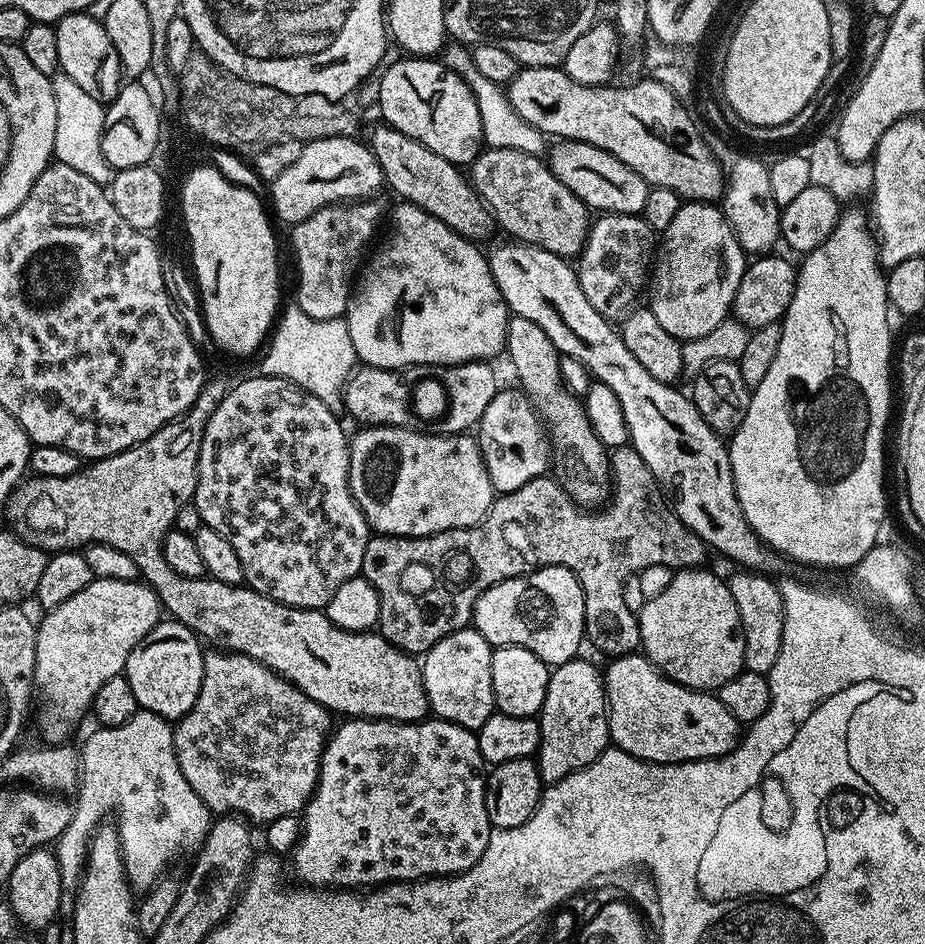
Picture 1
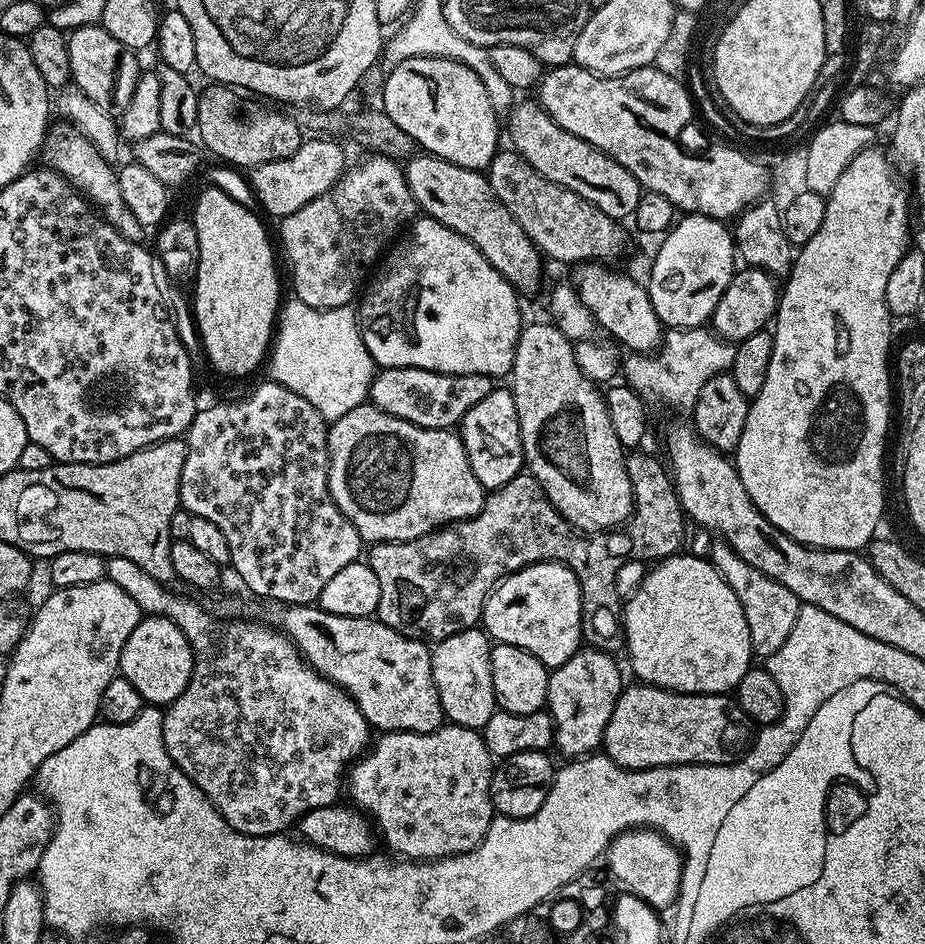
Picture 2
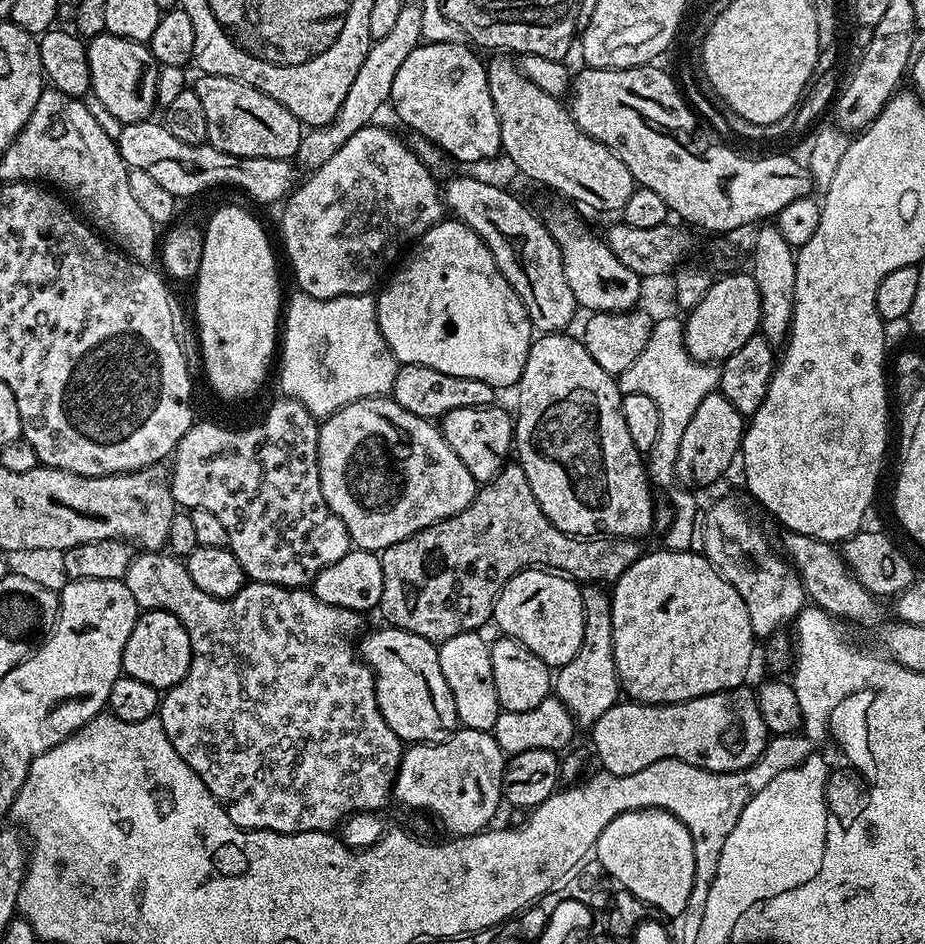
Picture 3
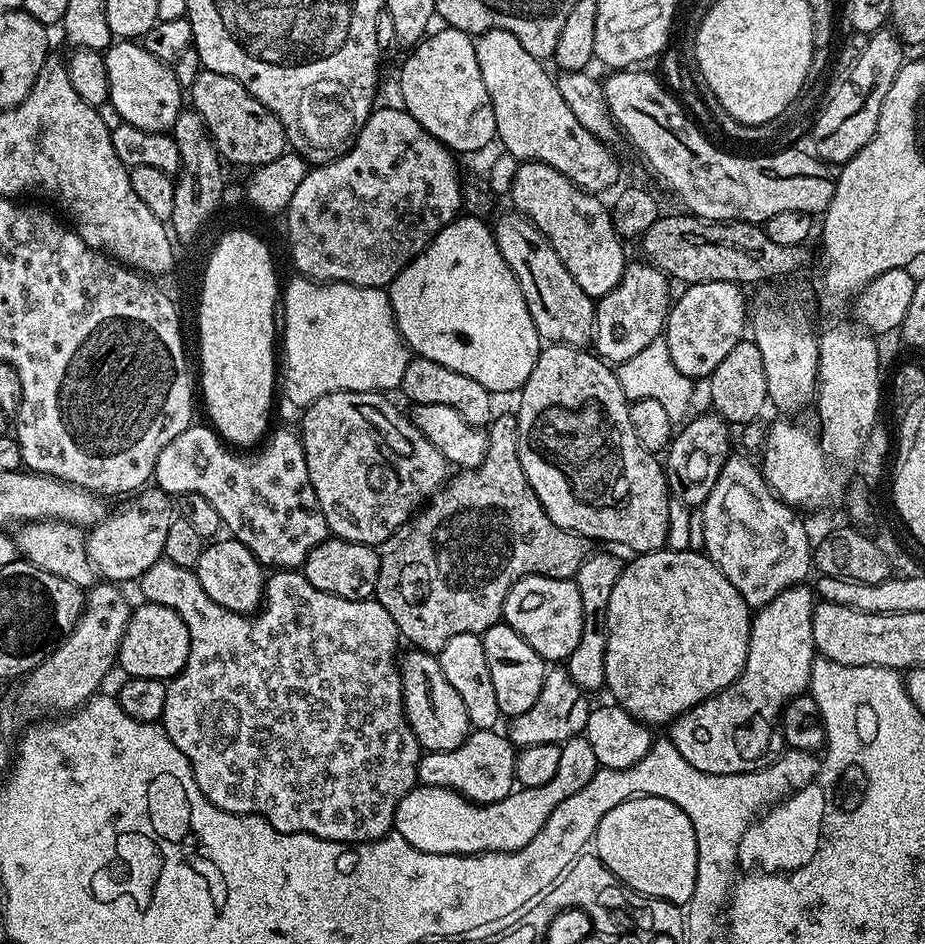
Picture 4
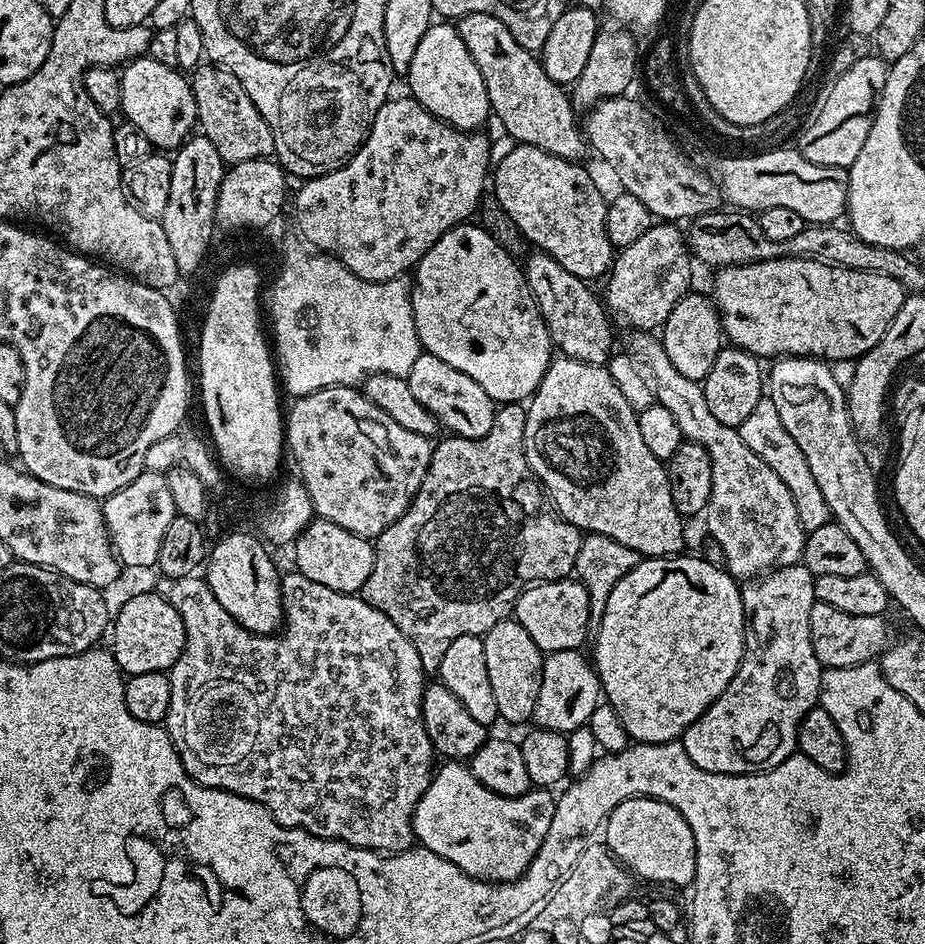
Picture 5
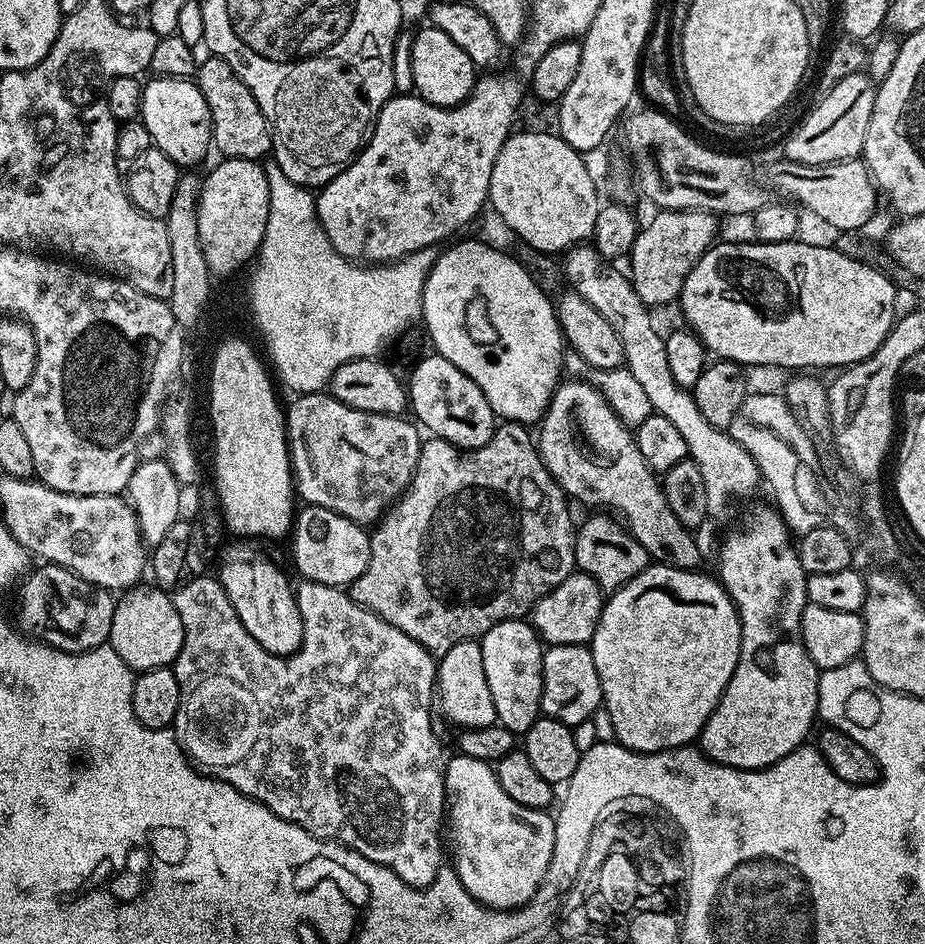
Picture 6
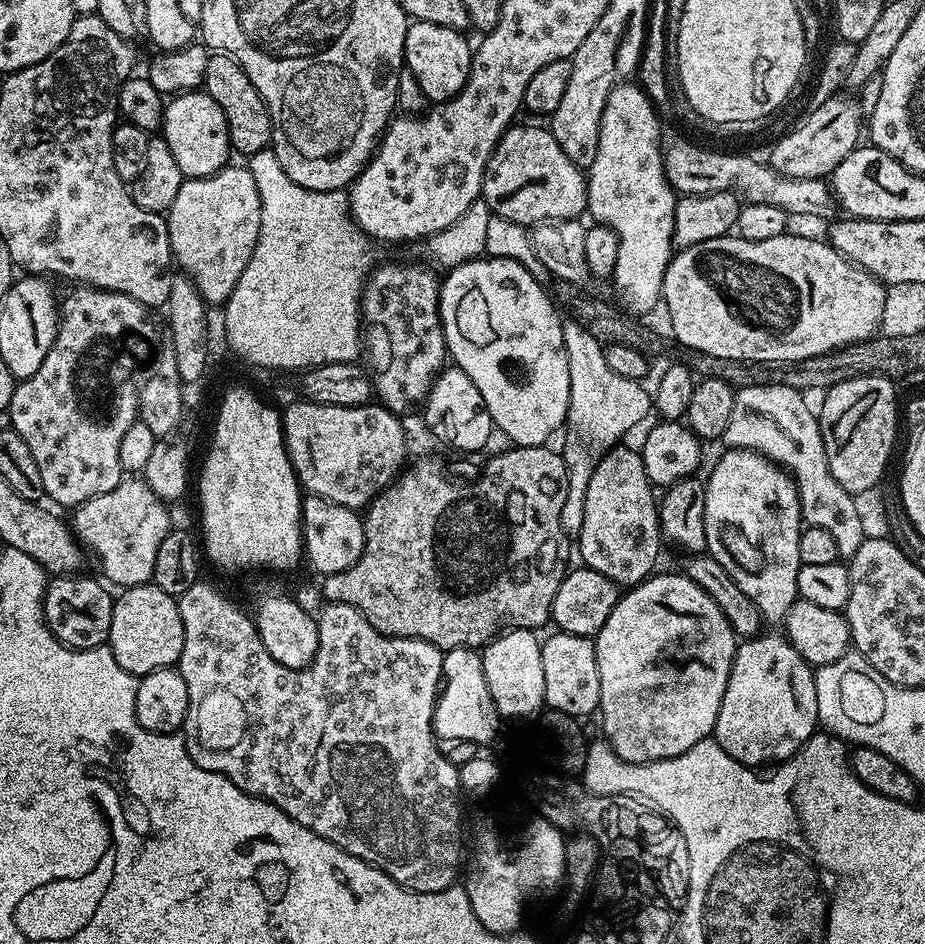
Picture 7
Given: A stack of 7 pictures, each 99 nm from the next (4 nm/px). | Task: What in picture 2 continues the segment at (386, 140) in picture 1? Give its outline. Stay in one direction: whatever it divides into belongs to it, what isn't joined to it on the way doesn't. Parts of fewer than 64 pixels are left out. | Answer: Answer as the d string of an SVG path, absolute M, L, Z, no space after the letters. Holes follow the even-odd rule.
M431 154L413 155L403 169L404 181L410 186L410 194L423 215L462 234L462 238L471 242L490 262L490 266L494 266L494 270L501 272L512 283L517 293L532 292L539 286L544 276L542 253L534 242L530 242L522 226L514 222L514 214L502 206L483 171L463 168Z

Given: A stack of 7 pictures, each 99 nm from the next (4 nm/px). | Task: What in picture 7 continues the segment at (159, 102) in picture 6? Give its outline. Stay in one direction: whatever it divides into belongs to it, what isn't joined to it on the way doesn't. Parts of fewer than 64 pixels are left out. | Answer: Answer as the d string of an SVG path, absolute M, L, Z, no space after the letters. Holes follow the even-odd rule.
M206 91L182 92L179 96L171 97L164 106L162 135L170 146L170 154L174 154L174 159L178 161L178 170L182 170L185 178L213 176L229 163L226 114L222 114L222 106L218 106L218 102L214 102Z

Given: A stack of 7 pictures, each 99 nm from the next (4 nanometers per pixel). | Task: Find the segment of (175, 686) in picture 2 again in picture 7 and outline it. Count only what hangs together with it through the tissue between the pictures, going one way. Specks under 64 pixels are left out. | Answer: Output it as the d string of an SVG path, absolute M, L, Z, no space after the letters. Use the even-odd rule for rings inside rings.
M151 582L124 588L121 593L112 605L107 642L118 666L137 678L159 668L173 667L179 661L184 645L184 627L177 597L166 594L166 590Z

